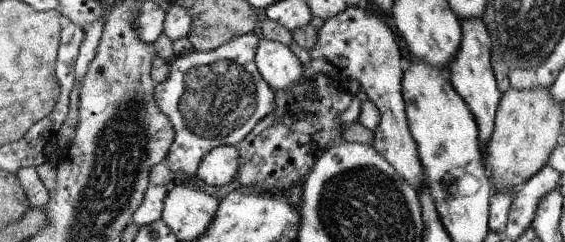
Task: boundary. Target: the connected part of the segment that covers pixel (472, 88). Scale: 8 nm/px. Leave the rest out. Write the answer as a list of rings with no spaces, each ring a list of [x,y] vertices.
[[[460,19],[460,24],[463,28],[460,51],[457,51],[455,61],[447,65],[446,74],[451,78],[452,86],[457,93],[468,104],[469,111],[476,117],[476,123],[480,127],[480,147],[484,149],[485,143],[489,143],[493,134],[497,105],[500,105],[499,99],[501,99],[501,91],[497,87],[491,67],[491,37],[485,25],[477,19]]]

